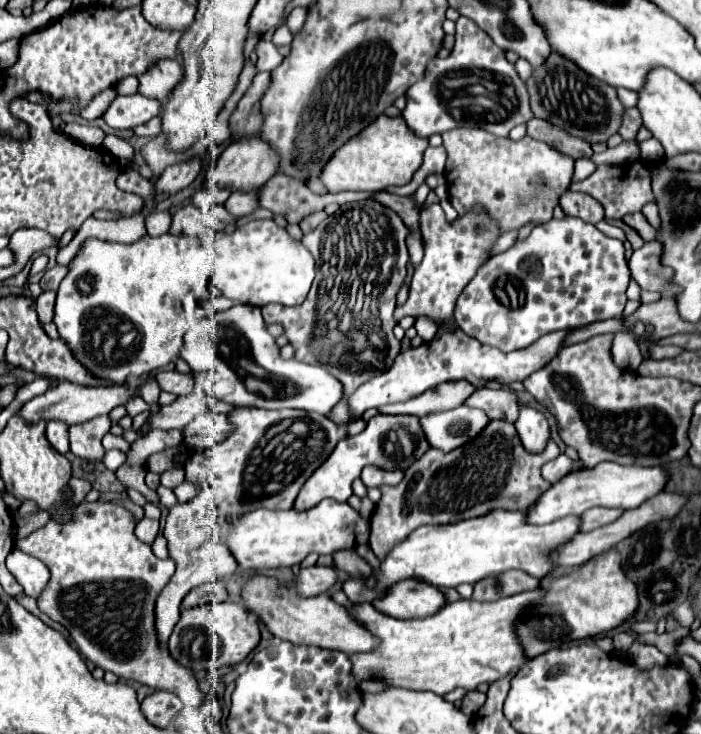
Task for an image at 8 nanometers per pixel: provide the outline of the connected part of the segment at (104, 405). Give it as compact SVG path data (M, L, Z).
M132 376L126 378L126 382L122 384L114 384L114 386L80 386L74 382L60 382L56 388L34 396L30 402L26 402L20 410L20 416L26 418L28 422L36 422L36 420L52 420L52 418L62 418L66 424L68 422L84 422L88 418L100 416L100 414L110 414L112 408L116 406L124 406L126 402L130 402L132 398L140 396L140 388L146 382L146 376Z

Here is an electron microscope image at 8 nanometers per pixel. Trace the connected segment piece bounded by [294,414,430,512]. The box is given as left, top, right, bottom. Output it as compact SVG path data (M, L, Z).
M376 414L368 420L364 432L356 436L348 436L338 442L330 458L304 482L298 498L294 500L294 510L310 510L324 498L332 498L336 502L346 502L352 496L352 482L360 476L362 468L368 464L380 466L384 470L406 470L430 448L424 432L418 426L414 416L392 416L392 414Z

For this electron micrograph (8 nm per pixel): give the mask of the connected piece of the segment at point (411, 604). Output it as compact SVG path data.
M404 580L388 586L384 596L376 598L372 606L392 618L426 618L444 604L444 594L428 582Z

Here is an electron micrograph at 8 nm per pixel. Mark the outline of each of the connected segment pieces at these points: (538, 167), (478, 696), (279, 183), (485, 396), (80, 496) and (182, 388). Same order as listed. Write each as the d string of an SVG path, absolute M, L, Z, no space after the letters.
M460 126L442 134L442 140L447 152L444 176L450 204L458 216L482 206L498 224L500 234L520 230L528 222L546 224L552 220L552 212L574 176L572 158L530 136L514 142L510 138L492 138L486 130Z
M470 690L470 692L466 692L466 696L462 698L460 710L462 710L464 714L472 716L472 714L476 714L476 710L478 710L478 708L484 704L484 700L486 700L486 694L484 694L484 692Z
M274 174L258 192L258 208L266 208L274 214L284 216L290 224L300 224L312 212L324 210L328 204L338 202L348 204L356 200L356 192L324 194L318 196L298 180L292 180L284 174Z
M478 388L476 394L472 394L472 398L468 398L466 406L476 406L480 410L484 410L488 414L490 420L504 420L514 424L520 412L520 400L516 396L516 392L512 392L510 388Z
M70 479L67 487L72 490L72 502L74 504L80 504L84 500L84 496L90 492L90 482L88 480Z
M166 370L166 372L158 372L156 380L162 390L172 392L176 396L186 396L194 390L194 376L192 374L180 374L176 370Z

